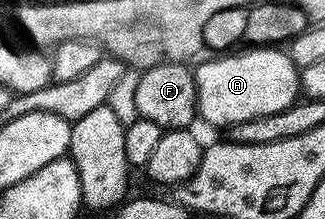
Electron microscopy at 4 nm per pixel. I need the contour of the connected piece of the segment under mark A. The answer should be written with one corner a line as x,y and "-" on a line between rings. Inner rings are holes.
247,48
244,54
231,52
226,56
212,57
194,67
195,87
199,97
197,111
200,119
204,118
211,126
230,127
236,122
253,120
257,116
269,116
295,105
300,97
299,70
291,63
291,57
279,48

